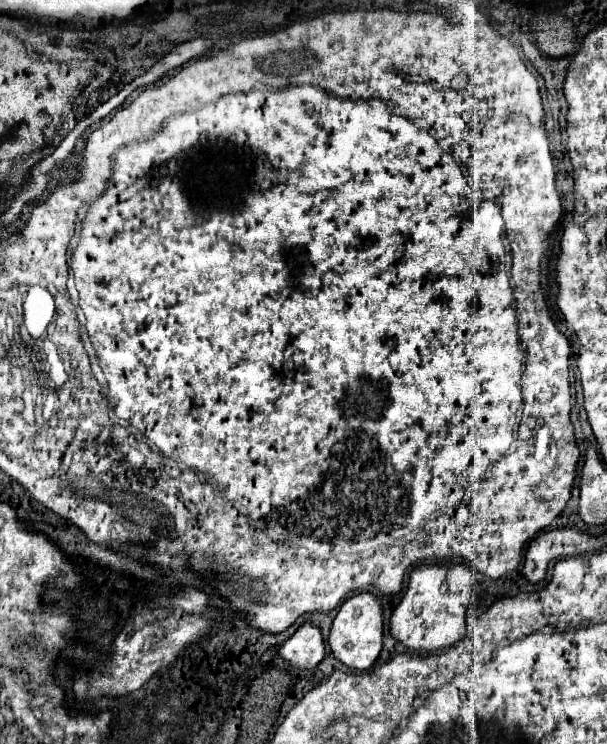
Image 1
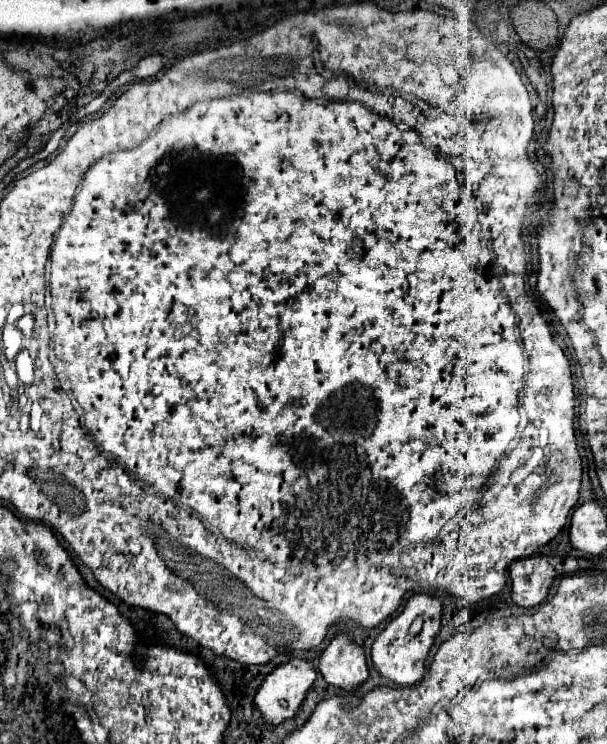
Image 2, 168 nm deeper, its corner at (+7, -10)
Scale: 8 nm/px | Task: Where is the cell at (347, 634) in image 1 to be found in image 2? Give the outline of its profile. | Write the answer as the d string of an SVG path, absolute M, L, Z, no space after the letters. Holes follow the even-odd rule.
M339 634L321 654L317 670L325 682L345 692L355 692L369 676L363 648L353 644L347 634Z

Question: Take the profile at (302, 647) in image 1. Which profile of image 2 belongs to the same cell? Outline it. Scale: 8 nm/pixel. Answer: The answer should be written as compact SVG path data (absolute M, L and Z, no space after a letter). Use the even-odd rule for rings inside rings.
M293 658L289 660L287 664L283 666L277 666L267 678L265 682L261 684L257 696L255 696L255 706L259 708L261 712L261 720L263 724L269 724L269 726L279 726L283 724L285 720L291 720L297 716L299 712L299 706L303 704L305 700L305 694L307 690L311 688L315 680L315 664L307 662L307 660L301 660L301 658Z

